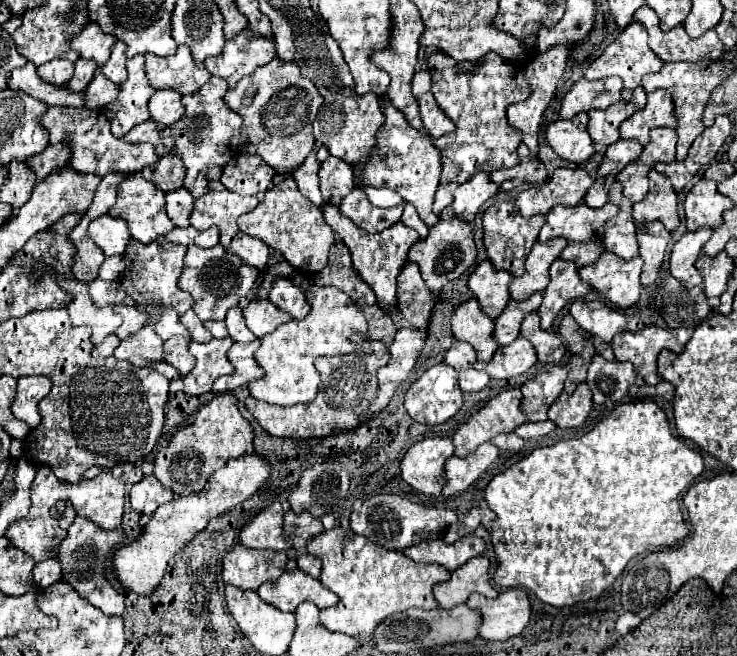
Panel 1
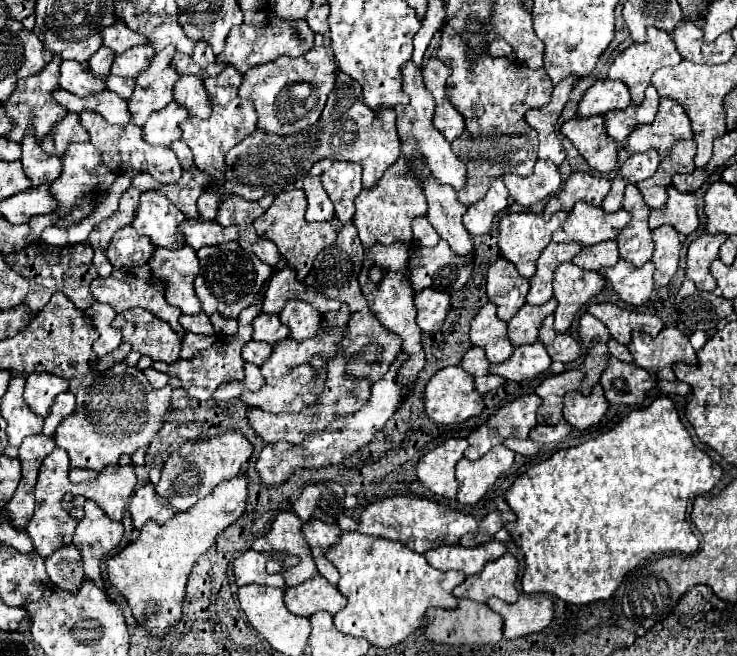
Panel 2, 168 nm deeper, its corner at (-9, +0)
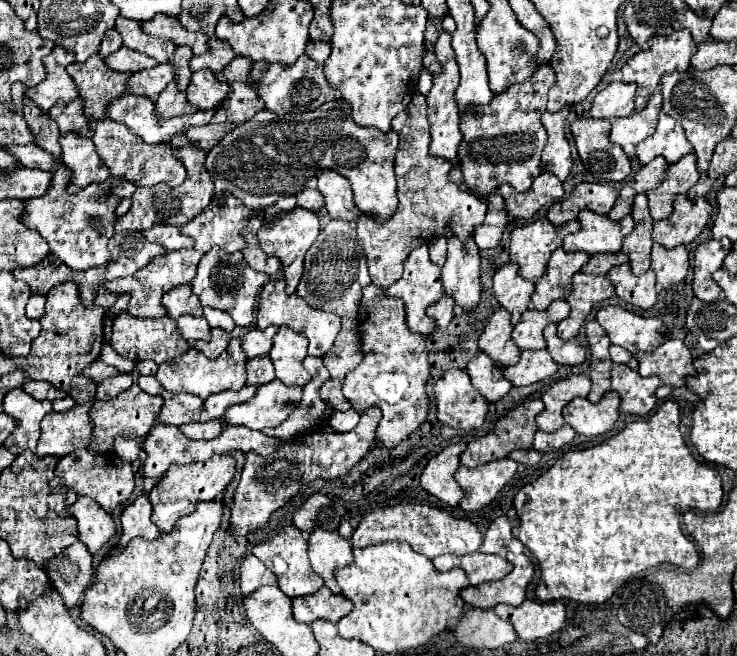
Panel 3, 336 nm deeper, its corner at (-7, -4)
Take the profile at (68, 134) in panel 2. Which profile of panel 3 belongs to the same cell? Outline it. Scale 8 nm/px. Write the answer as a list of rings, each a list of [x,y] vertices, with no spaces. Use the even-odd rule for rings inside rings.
[[[73,100],[69,104],[57,104],[49,110],[49,116],[59,124],[61,136],[65,136],[69,132],[77,132],[81,136],[91,136],[91,130],[87,126],[89,120],[83,114],[81,100]]]

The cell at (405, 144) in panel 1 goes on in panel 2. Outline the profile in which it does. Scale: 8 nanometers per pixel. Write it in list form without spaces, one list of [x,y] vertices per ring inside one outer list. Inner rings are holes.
[[[411,160],[411,168],[419,172],[419,180],[423,180],[423,194],[427,196],[427,220],[437,230],[437,234],[449,242],[451,250],[459,256],[473,252],[473,242],[469,232],[465,230],[461,218],[467,206],[457,202],[457,192],[449,184],[439,184],[419,160]]]

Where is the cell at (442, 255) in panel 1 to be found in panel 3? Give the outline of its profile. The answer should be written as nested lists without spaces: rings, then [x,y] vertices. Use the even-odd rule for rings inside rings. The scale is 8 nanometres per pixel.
[[[421,246],[421,248],[413,250],[409,254],[409,258],[405,260],[403,278],[387,288],[387,296],[395,296],[395,298],[403,300],[405,312],[407,312],[407,326],[409,326],[409,330],[417,332],[421,336],[427,336],[427,338],[435,332],[435,324],[433,324],[433,318],[429,318],[425,310],[427,310],[429,304],[437,302],[443,294],[445,292],[443,292],[443,286],[441,286],[441,268],[429,260],[427,246]]]

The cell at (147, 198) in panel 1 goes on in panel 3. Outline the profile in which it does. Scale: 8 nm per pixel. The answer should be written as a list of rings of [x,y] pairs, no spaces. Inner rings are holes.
[[[155,224],[151,230],[143,232],[145,238],[153,244],[163,246],[165,250],[181,250],[181,248],[193,248],[193,238],[183,236],[179,228],[175,226],[165,226],[165,224]]]

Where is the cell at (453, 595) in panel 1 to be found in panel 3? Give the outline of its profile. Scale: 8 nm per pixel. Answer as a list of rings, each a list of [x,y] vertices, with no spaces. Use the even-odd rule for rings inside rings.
[[[509,552],[509,562],[515,564],[513,572],[507,574],[505,578],[497,582],[485,582],[481,586],[469,586],[461,592],[461,598],[473,606],[473,608],[495,608],[497,604],[509,604],[509,606],[519,606],[525,600],[525,592],[529,582],[533,580],[535,568],[529,556],[521,554],[515,556]]]

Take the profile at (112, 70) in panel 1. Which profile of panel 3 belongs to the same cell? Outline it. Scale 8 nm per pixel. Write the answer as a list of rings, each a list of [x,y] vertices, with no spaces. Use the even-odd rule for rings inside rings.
[[[121,46],[117,52],[113,52],[105,58],[105,64],[113,70],[119,70],[119,72],[129,72],[129,70],[139,72],[139,70],[145,70],[145,68],[153,68],[159,62],[153,60],[151,56],[145,56],[145,54],[137,52],[137,50]]]

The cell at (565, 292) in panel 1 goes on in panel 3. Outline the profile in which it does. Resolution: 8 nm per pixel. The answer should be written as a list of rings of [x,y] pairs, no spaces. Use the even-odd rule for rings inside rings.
[[[577,272],[573,276],[573,290],[567,296],[571,304],[571,314],[563,322],[559,322],[559,336],[563,340],[571,340],[579,334],[581,326],[585,324],[589,312],[597,308],[603,300],[611,298],[615,292],[611,280],[607,276],[593,276]]]

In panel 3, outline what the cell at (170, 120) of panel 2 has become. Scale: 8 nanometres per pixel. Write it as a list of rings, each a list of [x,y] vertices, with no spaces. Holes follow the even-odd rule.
[[[171,80],[167,84],[167,88],[159,94],[155,106],[157,106],[157,116],[161,116],[161,118],[183,116],[183,114],[191,114],[191,112],[197,110],[197,108],[193,108],[193,104],[187,102],[185,92],[177,90],[177,82],[175,80]]]

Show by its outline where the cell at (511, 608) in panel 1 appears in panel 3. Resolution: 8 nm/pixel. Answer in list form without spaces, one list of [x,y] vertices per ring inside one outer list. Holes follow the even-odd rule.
[[[525,600],[521,606],[505,606],[499,604],[493,608],[495,614],[503,620],[509,620],[521,640],[537,640],[543,636],[551,636],[561,630],[565,624],[565,604],[563,602],[539,602]]]

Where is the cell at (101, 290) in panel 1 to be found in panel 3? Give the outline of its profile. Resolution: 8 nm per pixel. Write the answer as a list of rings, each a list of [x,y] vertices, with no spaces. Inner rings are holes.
[[[197,250],[167,252],[167,256],[155,258],[151,264],[141,268],[137,274],[129,276],[129,278],[119,278],[119,280],[105,282],[103,286],[109,292],[115,292],[115,294],[129,294],[131,296],[129,312],[133,316],[139,316],[139,318],[161,318],[161,316],[167,316],[163,304],[161,304],[161,296],[167,290],[171,290],[173,286],[181,284],[181,282],[191,282],[195,278],[195,274],[197,274],[197,264],[199,264],[201,256],[203,256],[203,252],[197,252]]]

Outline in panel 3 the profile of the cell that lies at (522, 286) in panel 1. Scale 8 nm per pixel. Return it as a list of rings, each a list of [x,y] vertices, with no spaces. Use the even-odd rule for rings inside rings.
[[[557,248],[547,264],[547,274],[535,282],[535,292],[531,298],[533,308],[545,310],[551,302],[563,300],[571,292],[571,278],[581,270],[581,266],[589,260],[585,252],[565,252]]]

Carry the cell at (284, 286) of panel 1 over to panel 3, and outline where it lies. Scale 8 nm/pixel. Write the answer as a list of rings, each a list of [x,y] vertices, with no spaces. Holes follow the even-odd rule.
[[[279,328],[273,336],[273,348],[269,358],[275,366],[277,380],[285,386],[305,386],[311,380],[311,374],[303,368],[303,358],[307,356],[307,340],[289,328]]]

